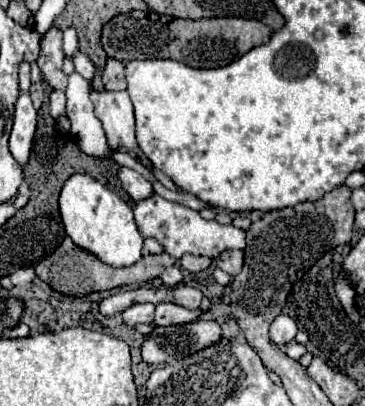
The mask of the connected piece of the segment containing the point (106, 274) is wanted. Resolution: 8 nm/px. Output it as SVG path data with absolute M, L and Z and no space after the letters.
M64 238L64 242L48 258L44 258L42 262L36 264L36 274L44 282L48 282L54 290L58 290L66 296L84 296L84 294L90 294L92 290L98 292L98 290L112 290L112 288L124 286L124 284L144 284L144 282L160 276L164 272L164 268L172 266L172 264L176 264L176 260L162 252L162 254L154 254L154 256L146 254L128 268L114 268L114 266L100 262L94 254L78 248L70 238Z

